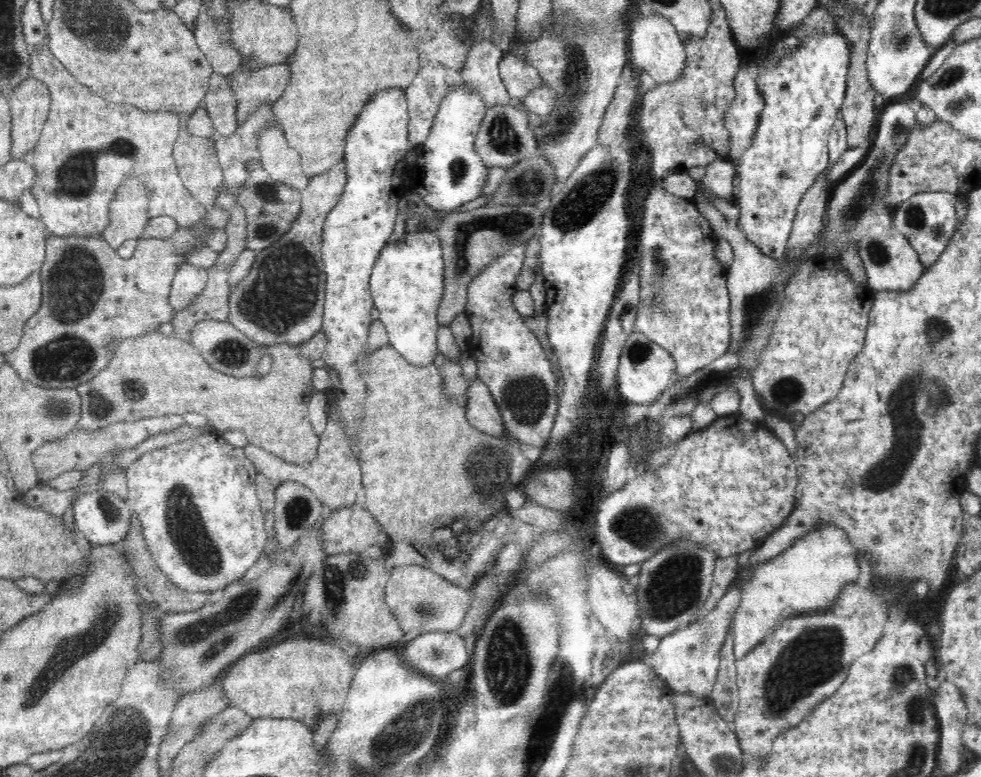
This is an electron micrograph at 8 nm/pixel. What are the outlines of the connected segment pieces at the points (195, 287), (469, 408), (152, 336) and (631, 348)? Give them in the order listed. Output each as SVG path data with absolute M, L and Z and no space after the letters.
M190 264L178 267L170 286L170 306L174 310L188 308L194 302L194 298L204 292L208 279L209 271L206 268Z
M480 378L470 381L465 398L466 418L470 425L500 439L504 434L504 423L484 381Z
M161 330L123 340L110 364L101 370L98 376L76 388L81 398L81 418L77 428L100 430L114 422L197 412L205 416L214 426L215 432L220 435L226 430L240 429L250 444L263 448L292 464L306 466L317 457L320 440L309 415L309 400L316 392L312 385L315 368L312 360L301 356L296 344L293 343L275 344L267 347L266 352L273 360L270 372L266 376L238 378L214 370L190 342L178 339L176 336L166 336Z
M636 330L627 336L622 349L622 357L616 370L618 392L628 403L649 406L670 386L674 376L674 358L664 347L652 342L646 335Z

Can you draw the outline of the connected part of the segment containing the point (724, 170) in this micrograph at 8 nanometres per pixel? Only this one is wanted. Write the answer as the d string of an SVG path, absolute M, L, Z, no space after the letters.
M720 158L710 162L706 166L706 174L701 180L701 186L705 188L705 191L697 189L697 194L705 196L705 198L714 194L718 198L734 203L736 186L734 186L734 165L732 162Z

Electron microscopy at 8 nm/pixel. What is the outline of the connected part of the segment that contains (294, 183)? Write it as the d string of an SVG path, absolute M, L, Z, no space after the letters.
M274 124L260 134L260 163L272 180L282 182L294 190L306 189L310 178L304 174L301 158L298 152L290 147L283 129Z

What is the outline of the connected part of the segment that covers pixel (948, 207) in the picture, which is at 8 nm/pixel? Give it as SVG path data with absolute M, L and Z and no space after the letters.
M919 192L908 200L896 205L893 227L898 229L915 248L918 258L928 270L937 262L946 250L947 244L956 232L956 201L957 195L950 192Z

